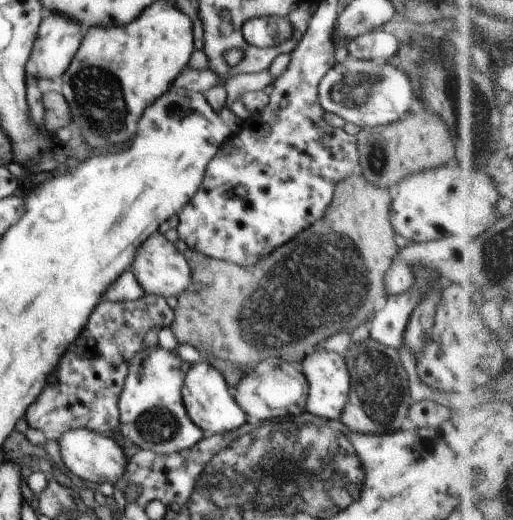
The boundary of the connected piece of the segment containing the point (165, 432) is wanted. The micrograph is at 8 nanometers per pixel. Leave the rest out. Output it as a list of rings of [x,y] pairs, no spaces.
[[[159,345],[143,348],[132,359],[118,410],[119,431],[132,441],[136,449],[168,456],[191,450],[205,436],[204,431],[190,419],[183,403],[181,390],[188,369],[190,364],[182,361],[175,351],[166,351]]]

